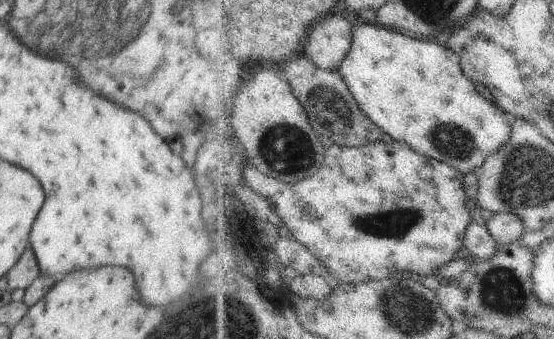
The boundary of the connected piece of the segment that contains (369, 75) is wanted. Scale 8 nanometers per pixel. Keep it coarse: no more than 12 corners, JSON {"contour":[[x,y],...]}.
{"contour":[[353,24],[339,72],[397,142],[467,176],[514,128],[444,39]]}

